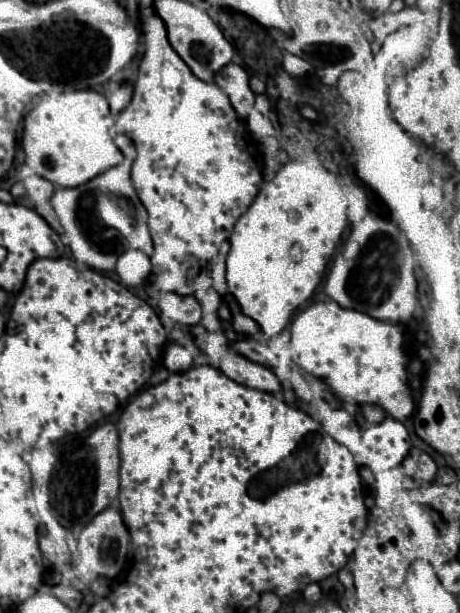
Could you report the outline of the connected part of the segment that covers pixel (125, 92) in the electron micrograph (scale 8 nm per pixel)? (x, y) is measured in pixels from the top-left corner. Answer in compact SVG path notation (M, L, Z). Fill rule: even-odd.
M126 83L122 87L118 87L114 93L108 95L108 103L110 103L110 111L116 117L132 99L132 83Z

